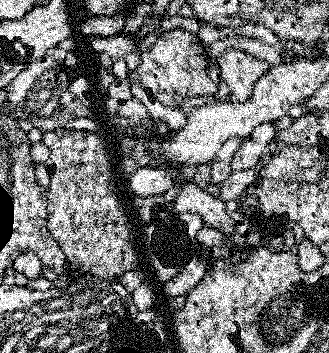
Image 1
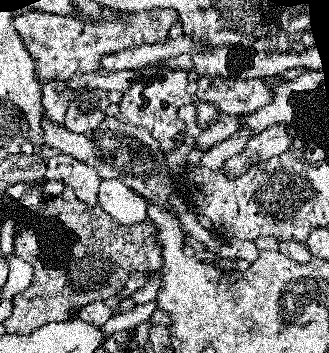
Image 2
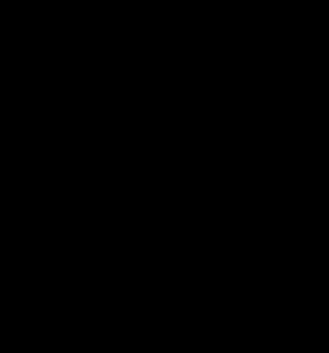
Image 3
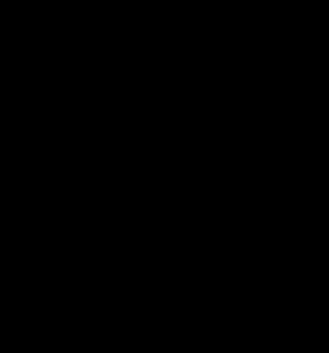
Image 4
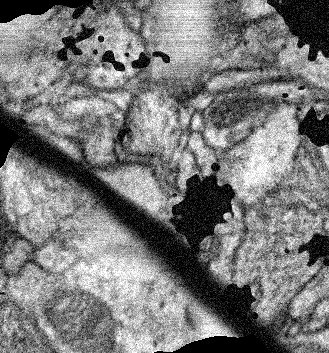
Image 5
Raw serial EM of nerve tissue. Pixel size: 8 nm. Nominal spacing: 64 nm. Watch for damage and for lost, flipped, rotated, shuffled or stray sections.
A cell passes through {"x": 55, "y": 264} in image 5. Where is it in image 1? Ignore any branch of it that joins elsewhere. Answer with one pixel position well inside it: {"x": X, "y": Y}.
{"x": 311, "y": 257}

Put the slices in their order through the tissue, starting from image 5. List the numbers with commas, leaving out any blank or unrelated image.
5, 1, 2

